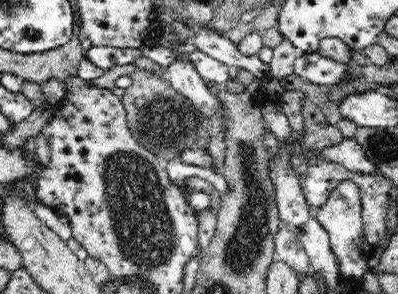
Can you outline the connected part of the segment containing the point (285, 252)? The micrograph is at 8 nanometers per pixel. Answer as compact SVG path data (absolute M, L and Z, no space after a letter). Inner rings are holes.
M281 224L275 238L274 260L288 264L301 278L312 271L309 264L309 257L291 231L286 230L286 226Z

